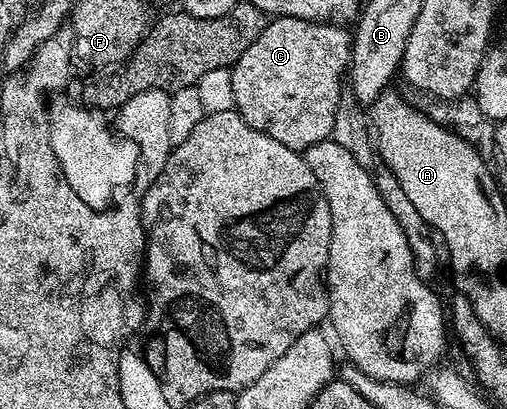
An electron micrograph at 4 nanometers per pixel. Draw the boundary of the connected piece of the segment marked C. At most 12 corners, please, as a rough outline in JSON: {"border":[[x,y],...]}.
{"border":[[274,17],[231,67],[237,113],[298,152],[332,135],[344,25]]}

